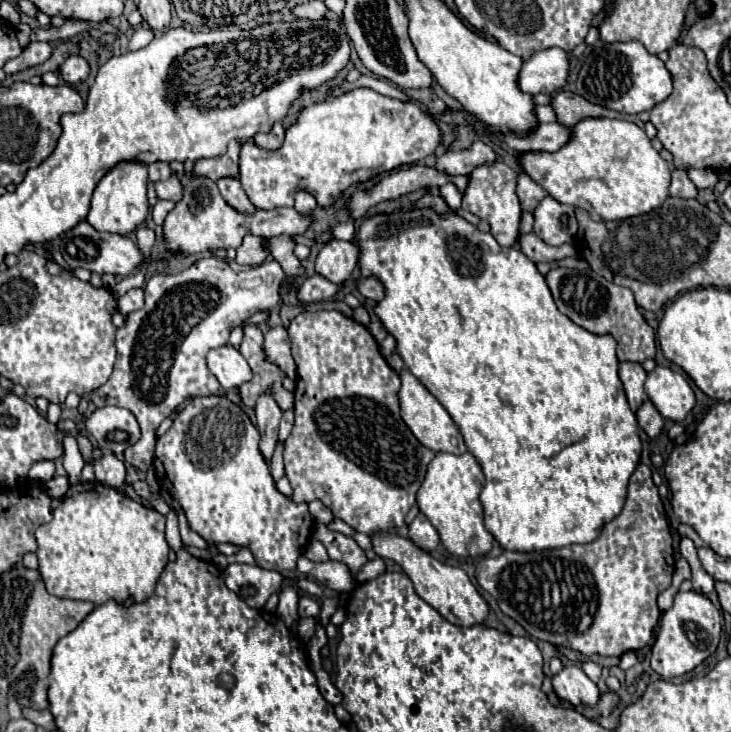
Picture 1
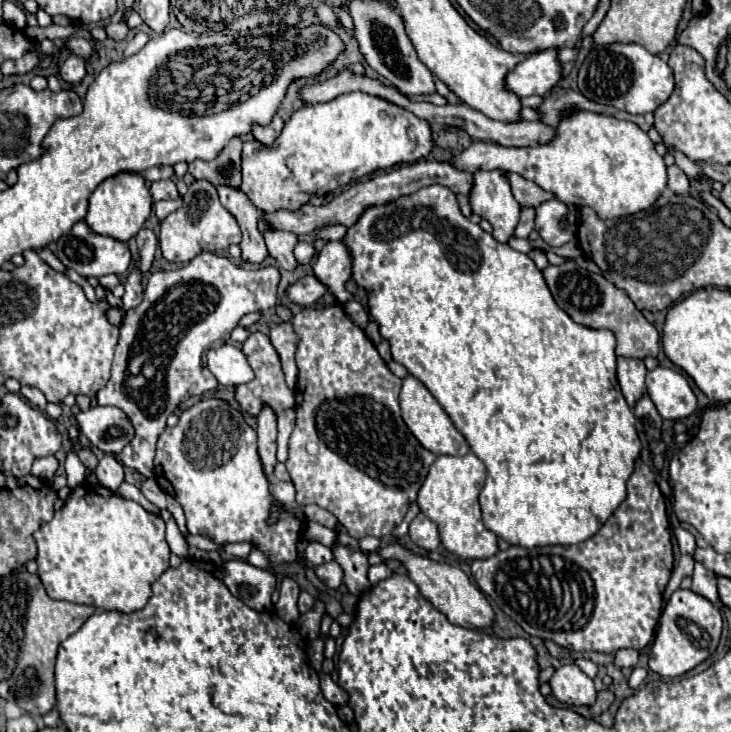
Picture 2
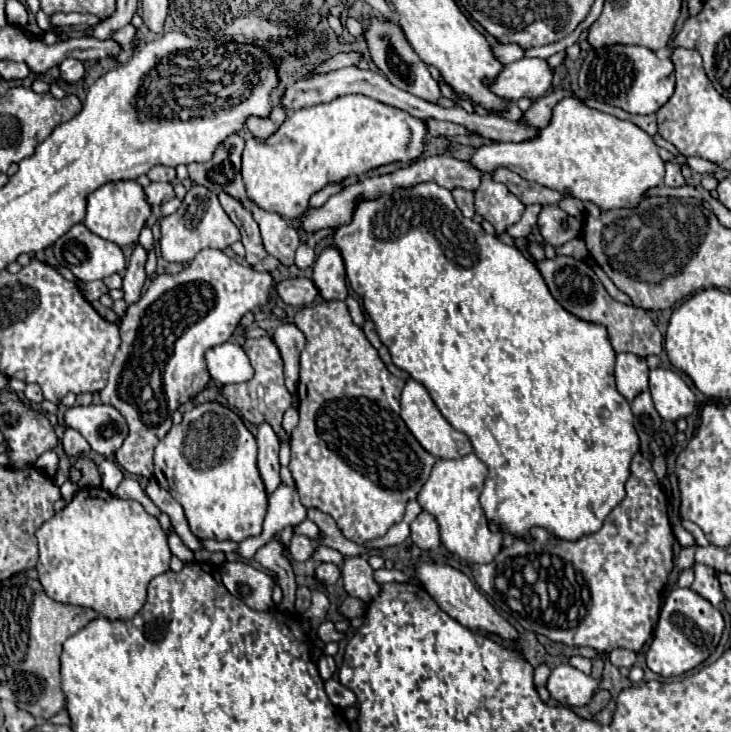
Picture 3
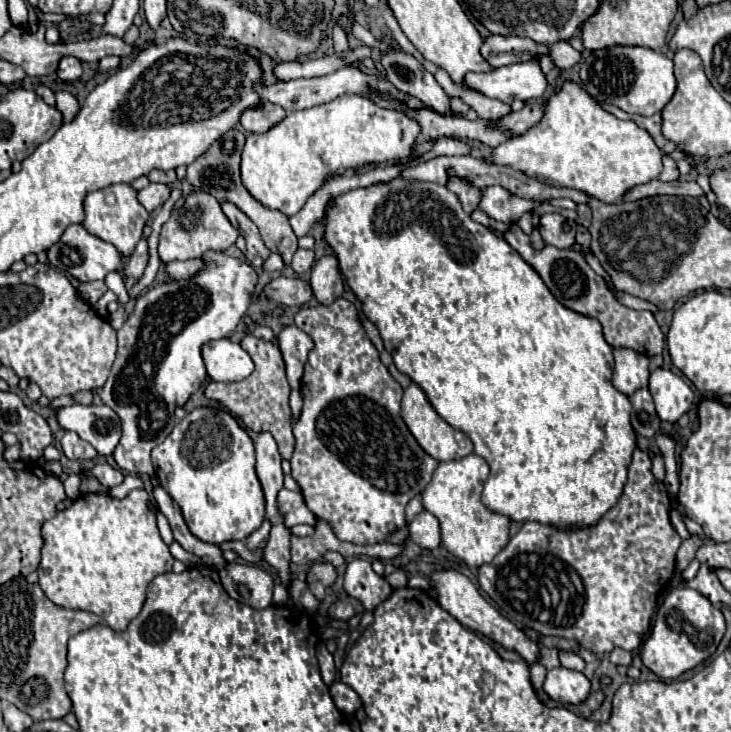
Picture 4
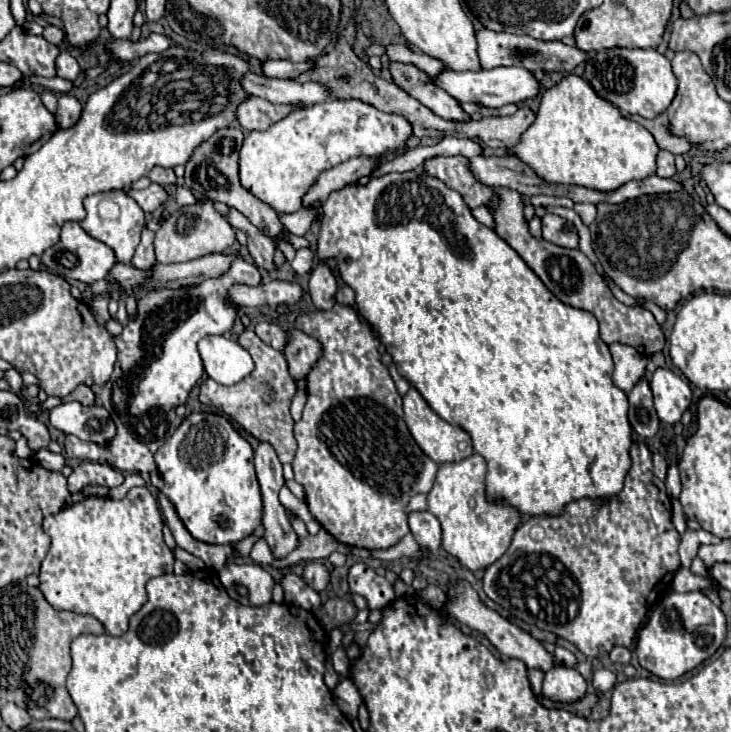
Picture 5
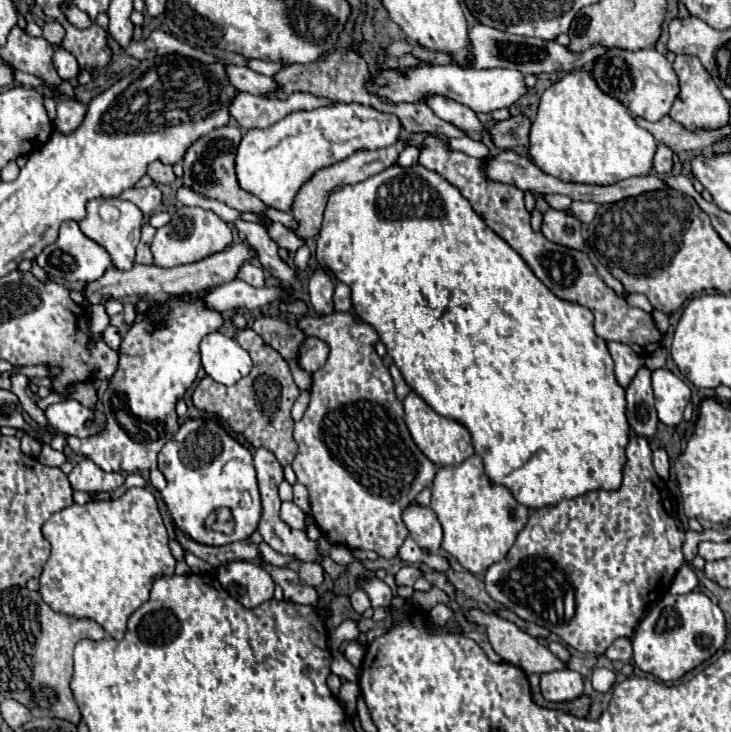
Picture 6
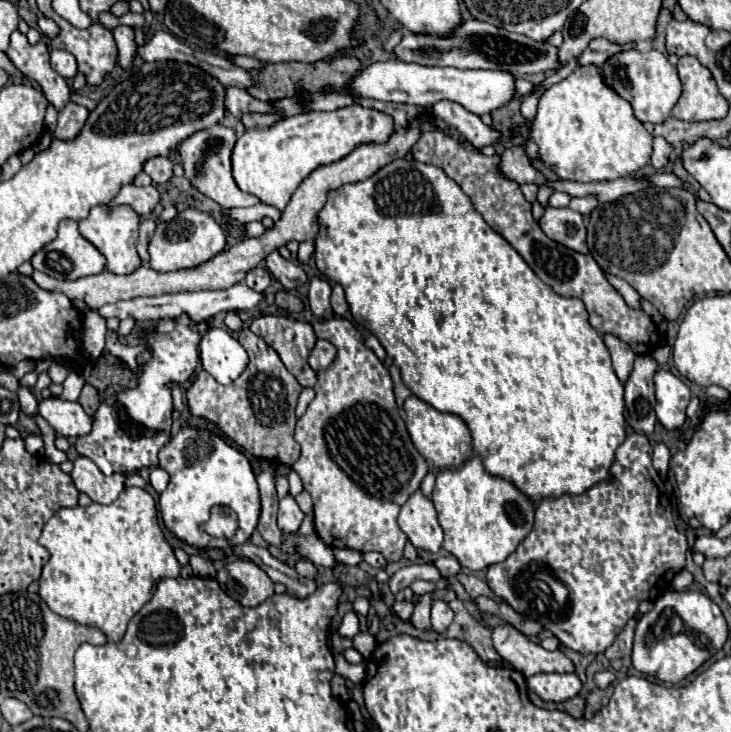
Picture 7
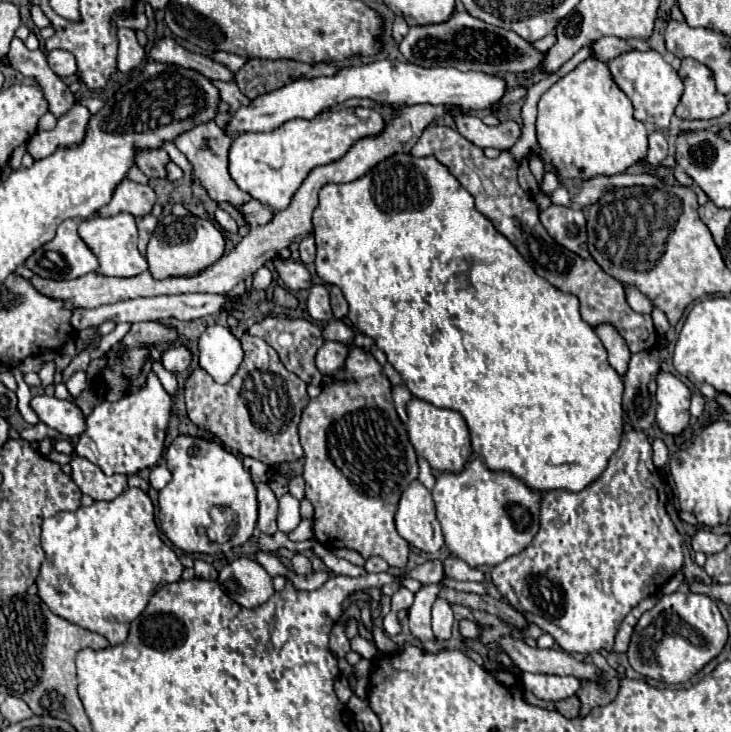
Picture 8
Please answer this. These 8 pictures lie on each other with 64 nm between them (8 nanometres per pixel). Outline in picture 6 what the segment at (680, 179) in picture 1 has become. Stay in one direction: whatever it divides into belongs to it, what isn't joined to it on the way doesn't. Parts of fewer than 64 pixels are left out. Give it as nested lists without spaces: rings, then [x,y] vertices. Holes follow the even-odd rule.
[[[658,142],[658,150],[654,154],[654,170],[660,176],[670,174],[670,170],[672,170],[672,150],[662,142]]]

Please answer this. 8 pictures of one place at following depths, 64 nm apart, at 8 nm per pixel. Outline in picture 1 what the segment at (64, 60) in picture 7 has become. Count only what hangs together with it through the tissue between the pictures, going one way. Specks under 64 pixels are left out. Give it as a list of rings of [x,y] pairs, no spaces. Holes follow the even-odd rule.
[[[68,56],[66,62],[60,66],[60,76],[68,84],[76,84],[76,82],[86,80],[88,72],[90,72],[88,62],[82,56]]]

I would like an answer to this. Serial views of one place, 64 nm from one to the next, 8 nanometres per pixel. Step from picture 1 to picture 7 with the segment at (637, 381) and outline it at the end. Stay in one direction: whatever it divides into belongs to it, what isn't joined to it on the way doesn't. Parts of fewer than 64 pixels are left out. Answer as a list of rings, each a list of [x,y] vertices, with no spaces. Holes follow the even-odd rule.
[[[608,332],[602,334],[602,338],[604,338],[606,348],[610,350],[614,372],[616,372],[616,376],[624,382],[624,380],[628,378],[628,374],[632,372],[632,364],[634,364],[636,354],[628,348],[628,344],[624,344],[620,338],[616,338],[616,336],[608,334]]]

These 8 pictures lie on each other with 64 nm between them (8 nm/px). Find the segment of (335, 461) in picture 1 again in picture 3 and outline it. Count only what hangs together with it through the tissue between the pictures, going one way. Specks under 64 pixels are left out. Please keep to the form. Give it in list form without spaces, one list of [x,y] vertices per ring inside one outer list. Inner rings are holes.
[[[330,300],[302,308],[296,312],[294,324],[304,332],[306,348],[300,356],[300,422],[290,434],[292,458],[288,468],[306,508],[330,514],[344,538],[356,544],[372,542],[384,536],[390,526],[402,522],[406,504],[414,500],[426,484],[436,458],[418,444],[400,418],[404,382],[388,372],[362,328],[352,322],[346,302]]]

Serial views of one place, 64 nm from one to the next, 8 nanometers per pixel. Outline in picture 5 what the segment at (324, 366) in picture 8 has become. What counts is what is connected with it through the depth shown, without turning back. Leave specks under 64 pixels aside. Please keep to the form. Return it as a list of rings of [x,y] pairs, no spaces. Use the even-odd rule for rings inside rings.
[[[288,330],[290,342],[286,346],[286,360],[290,366],[290,374],[294,380],[304,378],[316,360],[320,360],[320,342],[300,330]]]

